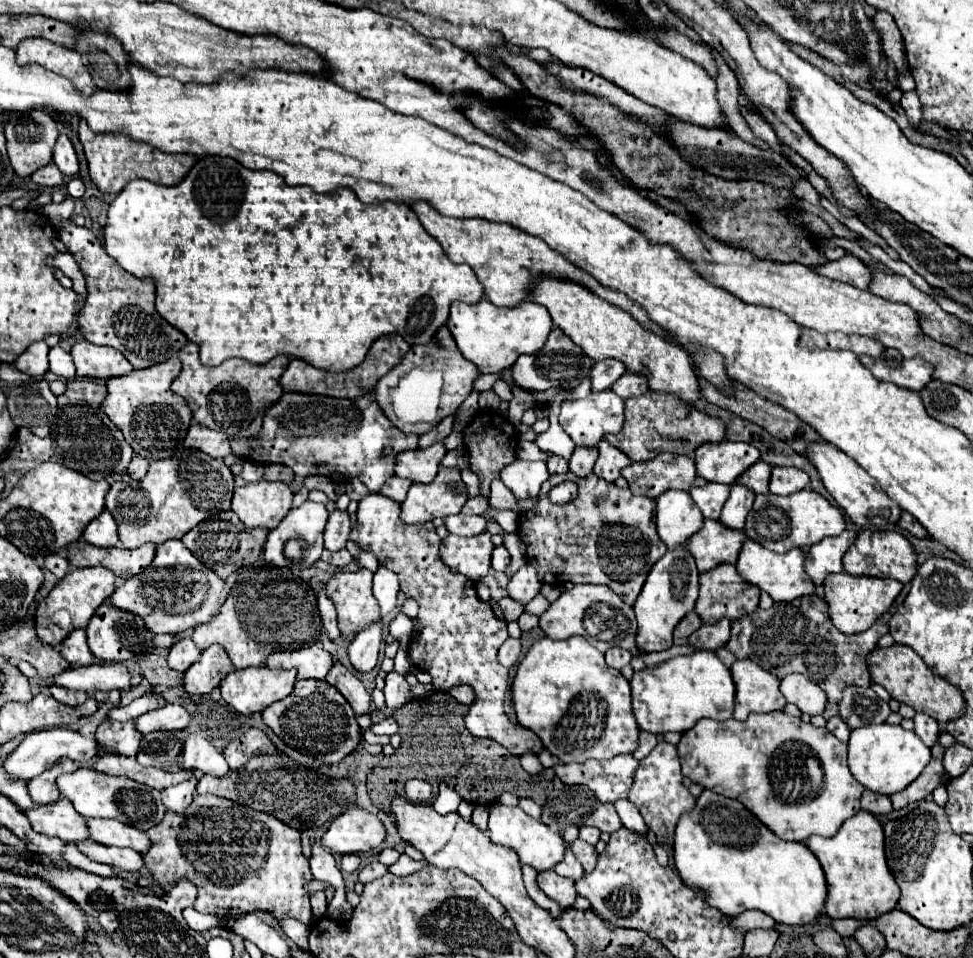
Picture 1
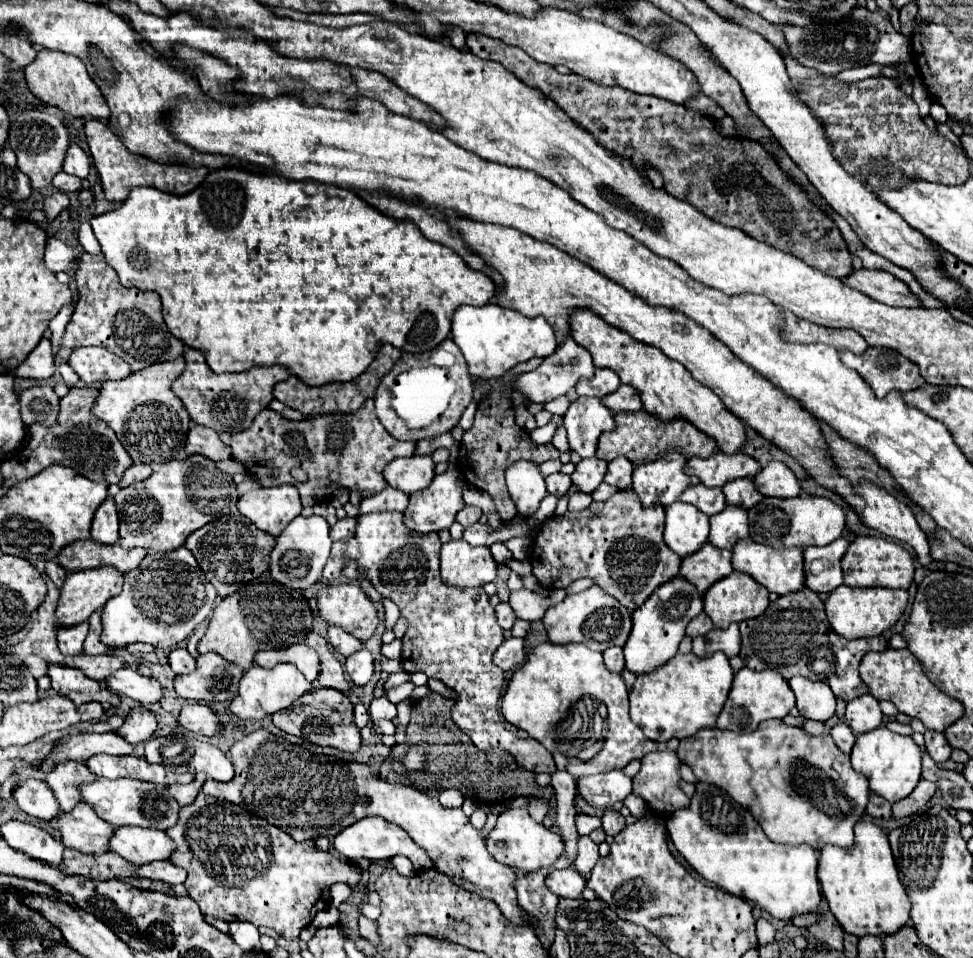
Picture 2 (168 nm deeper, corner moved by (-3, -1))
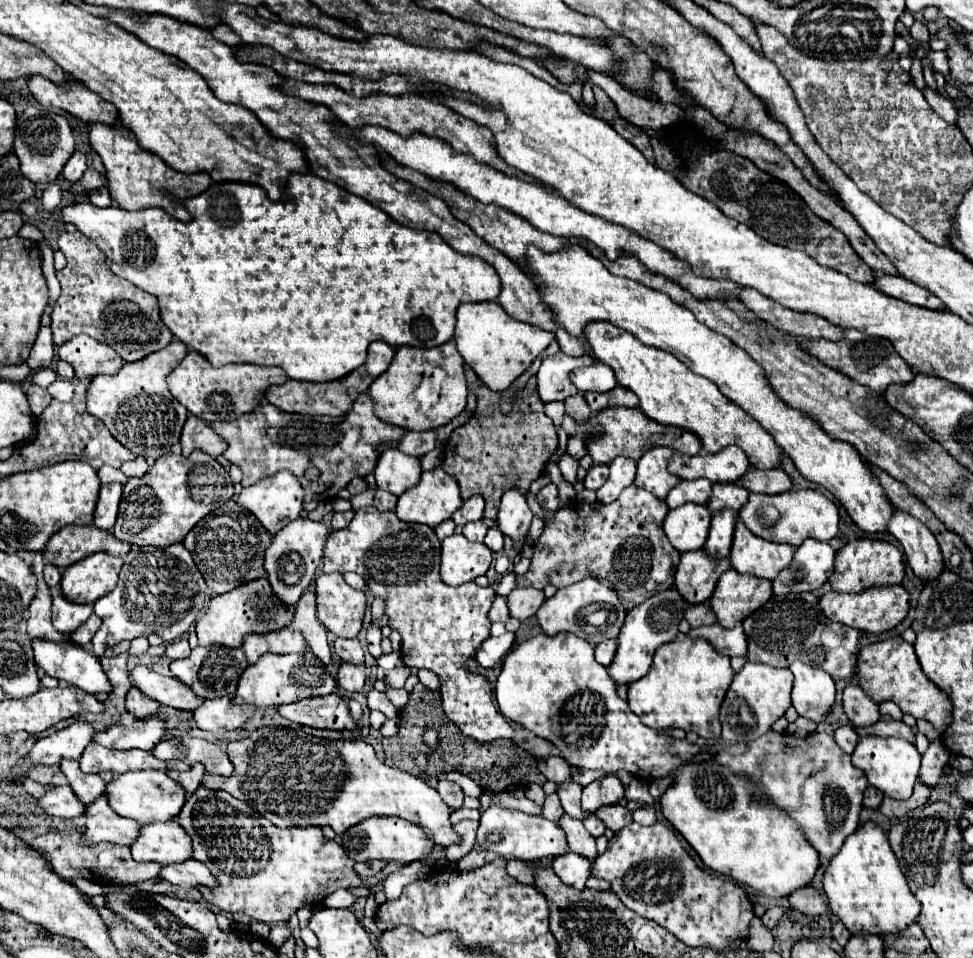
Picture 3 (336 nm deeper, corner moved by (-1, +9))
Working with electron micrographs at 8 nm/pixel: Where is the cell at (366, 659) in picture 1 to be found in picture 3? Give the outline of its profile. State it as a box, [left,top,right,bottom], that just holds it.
[338,662,366,692]

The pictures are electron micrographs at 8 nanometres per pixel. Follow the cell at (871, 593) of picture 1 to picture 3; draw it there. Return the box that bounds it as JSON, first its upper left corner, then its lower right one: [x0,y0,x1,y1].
[820,584,910,634]

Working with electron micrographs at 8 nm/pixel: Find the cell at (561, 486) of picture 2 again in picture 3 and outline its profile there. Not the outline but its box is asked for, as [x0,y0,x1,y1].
[536,482,560,512]

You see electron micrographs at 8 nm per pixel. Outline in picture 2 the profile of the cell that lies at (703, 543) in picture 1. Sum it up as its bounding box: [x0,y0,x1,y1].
[680,544,732,596]

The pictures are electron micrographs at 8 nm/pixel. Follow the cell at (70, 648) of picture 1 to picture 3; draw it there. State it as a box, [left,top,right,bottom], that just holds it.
[52,592,92,634]

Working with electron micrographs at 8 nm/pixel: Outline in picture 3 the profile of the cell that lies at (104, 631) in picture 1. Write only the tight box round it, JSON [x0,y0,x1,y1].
[70,614,100,646]

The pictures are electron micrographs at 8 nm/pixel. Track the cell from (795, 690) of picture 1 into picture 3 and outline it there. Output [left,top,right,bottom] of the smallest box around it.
[790,662,834,722]

